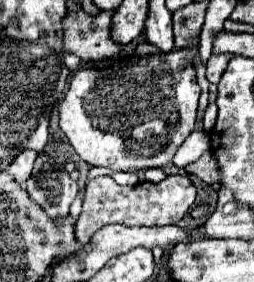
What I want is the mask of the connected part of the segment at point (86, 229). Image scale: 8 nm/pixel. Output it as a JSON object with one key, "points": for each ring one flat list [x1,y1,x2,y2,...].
{"points":[[109,175,95,177,87,181,85,185,85,197,83,197,83,211,75,225,75,237,81,245,89,243,93,233,109,223,119,225,173,225,177,223,195,203,195,185,187,175,169,175,161,183,137,183,133,187,121,187,113,181]]}

